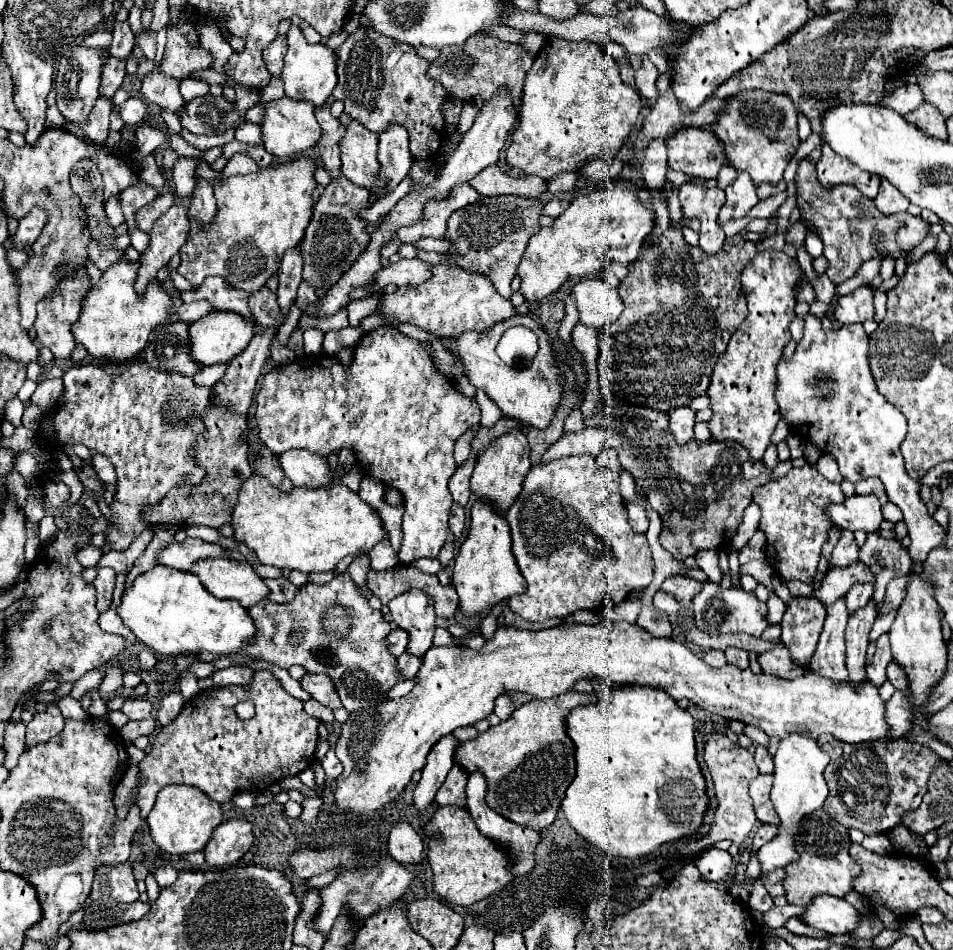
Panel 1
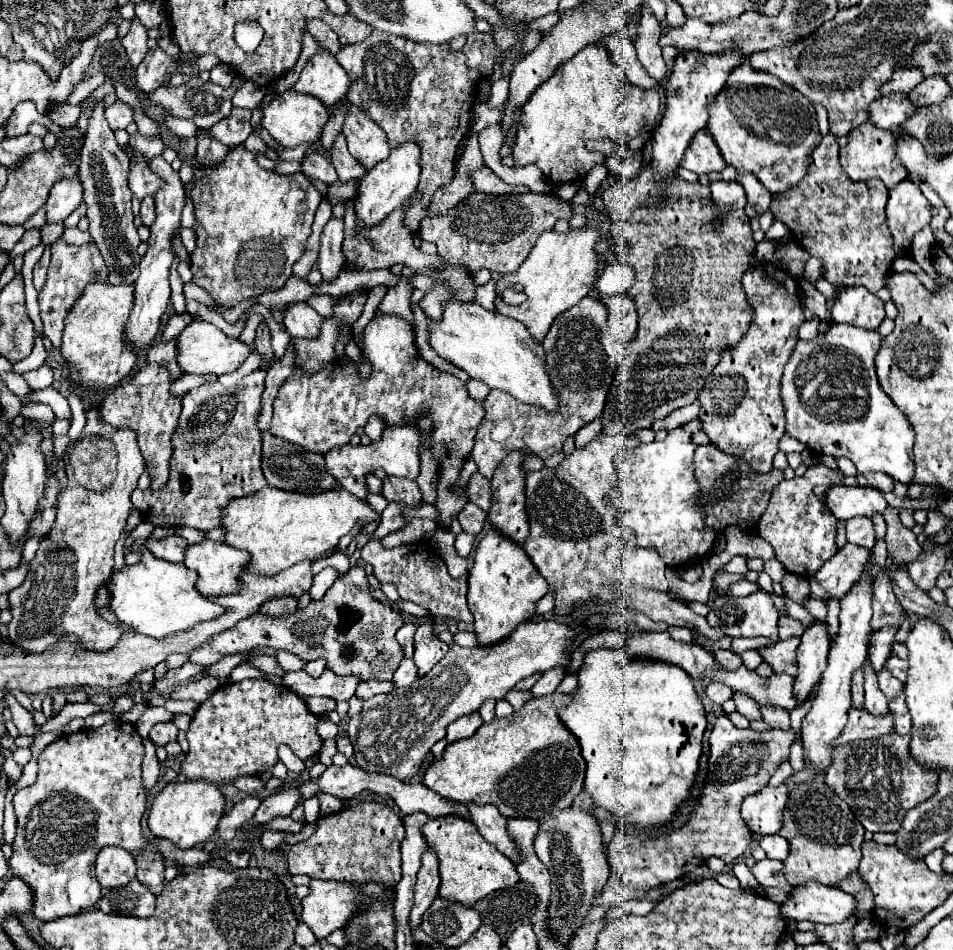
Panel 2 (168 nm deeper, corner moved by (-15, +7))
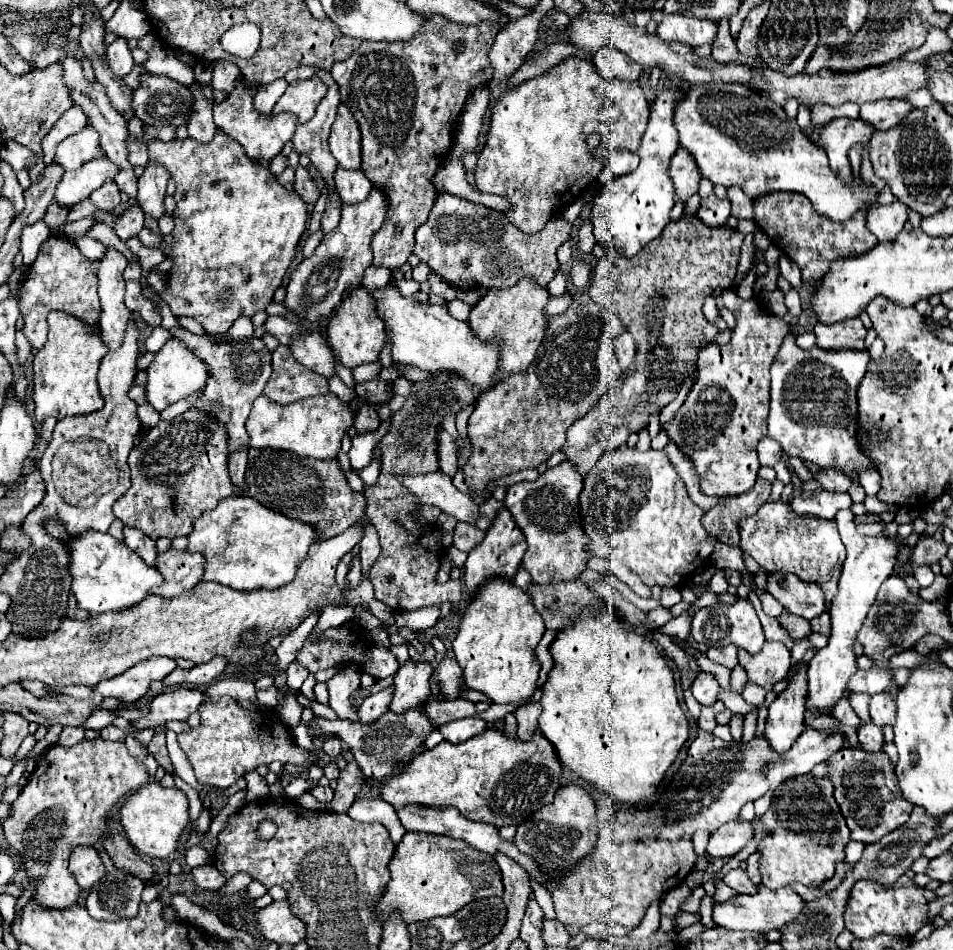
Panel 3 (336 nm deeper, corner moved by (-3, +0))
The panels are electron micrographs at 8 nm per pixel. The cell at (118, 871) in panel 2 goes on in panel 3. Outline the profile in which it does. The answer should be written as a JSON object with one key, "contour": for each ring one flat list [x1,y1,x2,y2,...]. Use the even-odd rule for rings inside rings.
{"contour":[[81,846,71,854,69,870,73,872,81,890,85,890,85,892,91,890,93,884,97,884,107,874,99,852,91,846]]}

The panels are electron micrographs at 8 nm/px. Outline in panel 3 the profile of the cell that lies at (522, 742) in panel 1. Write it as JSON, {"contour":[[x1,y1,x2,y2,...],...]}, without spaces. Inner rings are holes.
{"contour":[[487,728,485,732,469,738,467,742,451,744,443,740,433,750,417,754,401,774,387,780,387,784,381,790,381,798,387,800,395,810,403,804,455,806,461,814,465,814,465,818,473,822,487,822,501,828,509,824,519,826,519,822,525,822,531,814,549,804,561,786,563,786,563,766,559,762,553,744,541,732,533,732,529,740,521,740,519,736,515,738,507,736,503,730]]}

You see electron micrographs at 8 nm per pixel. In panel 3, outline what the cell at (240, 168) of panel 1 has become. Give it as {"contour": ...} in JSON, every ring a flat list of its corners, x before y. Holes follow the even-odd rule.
{"contour":[[297,166,295,170,295,192,307,202,307,204,315,204,321,196,317,184,313,182,313,178,309,176,309,172,303,166]]}

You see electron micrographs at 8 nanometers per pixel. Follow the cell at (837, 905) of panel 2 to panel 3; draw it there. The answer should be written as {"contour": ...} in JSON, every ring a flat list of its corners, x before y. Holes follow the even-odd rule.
{"contour":[[761,886,751,896,739,894,737,898,727,900,725,904,715,904,713,906,713,922,729,928,729,930,749,930,749,932,769,932,769,930,779,930,799,918,799,914,805,912,805,900,793,892,791,888,779,888,779,890,767,890]]}

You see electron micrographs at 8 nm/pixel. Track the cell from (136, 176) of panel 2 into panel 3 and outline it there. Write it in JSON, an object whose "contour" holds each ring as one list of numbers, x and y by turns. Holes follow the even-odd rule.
{"contour":[[67,56,63,58,63,68,65,68,65,82,69,88,73,88,71,92,71,98,75,104,79,104,85,112,85,116,89,116,89,124,95,126,95,130,99,130,101,134,101,142,103,142,103,150,105,150,105,156,119,168,119,172,115,174,115,184,119,186,119,190,123,194,127,194,129,198,135,198,137,196,137,176,135,176,135,170,129,162,129,148,127,148,127,120,115,112,115,108,107,102,107,94,103,90,103,86,99,86,97,82,95,84,89,84,85,78,83,78,83,72,81,72,81,62,77,62,73,56]]}

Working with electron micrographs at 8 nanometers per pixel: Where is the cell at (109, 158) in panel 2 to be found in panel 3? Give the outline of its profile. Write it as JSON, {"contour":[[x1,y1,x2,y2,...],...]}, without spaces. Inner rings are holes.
{"contour":[[105,246,105,254,99,260,99,298,101,298,101,316,99,326,103,330,103,340,109,350,119,346,119,338,123,338,123,326,131,316,123,296,125,296,125,280,123,270,127,266,127,258,113,246]]}

